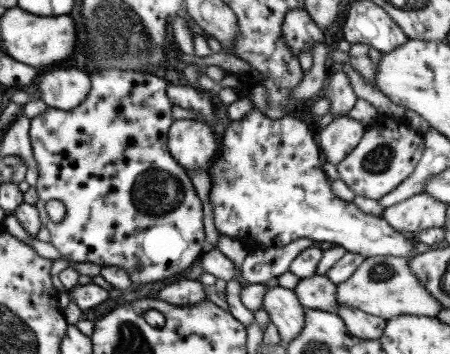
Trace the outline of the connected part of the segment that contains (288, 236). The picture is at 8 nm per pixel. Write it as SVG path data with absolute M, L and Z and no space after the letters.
M253 106L242 118L229 121L220 147L219 155L206 170L211 177L209 202L213 206L213 224L219 236L235 237L250 248L283 247L290 241L307 238L323 247L337 246L364 258L391 256L410 260L415 255L414 240L405 239L380 216L367 215L353 203L335 198L322 171L320 149L299 118L287 115L270 119Z

